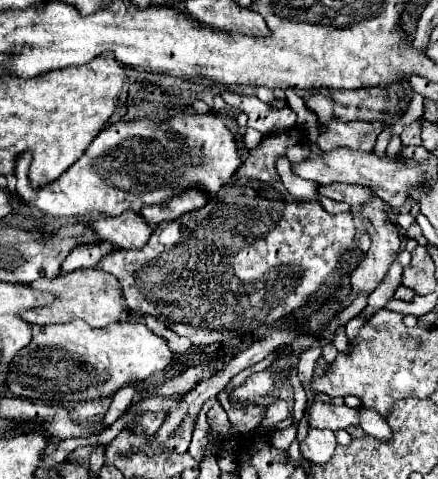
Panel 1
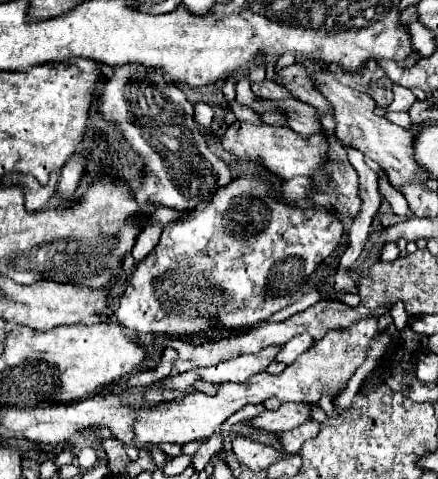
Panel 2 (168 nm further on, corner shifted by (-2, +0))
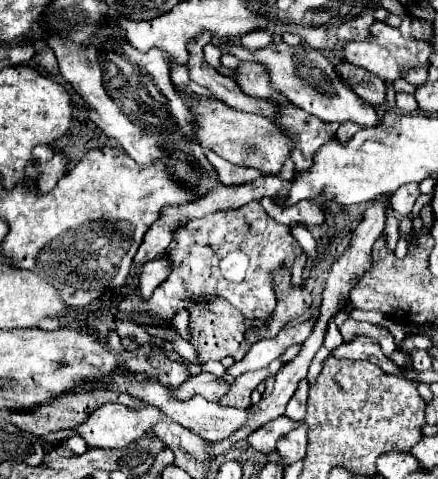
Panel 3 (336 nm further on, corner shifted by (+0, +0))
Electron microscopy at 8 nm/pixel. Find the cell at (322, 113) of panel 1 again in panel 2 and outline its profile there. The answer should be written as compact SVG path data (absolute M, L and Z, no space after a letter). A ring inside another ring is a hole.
M265 79L265 81L259 83L259 85L251 85L251 89L253 89L255 95L259 95L259 97L263 97L263 99L281 101L283 97L293 97L291 91L289 91L285 85L277 83L277 81L271 81L271 79Z

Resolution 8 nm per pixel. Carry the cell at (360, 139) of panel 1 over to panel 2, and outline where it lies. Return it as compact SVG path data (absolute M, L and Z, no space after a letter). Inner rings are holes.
M285 99L285 101L263 101L251 105L255 113L263 113L267 107L281 107L289 113L289 127L299 133L301 137L311 137L313 133L321 131L321 121L319 121L319 111L303 101L297 99Z

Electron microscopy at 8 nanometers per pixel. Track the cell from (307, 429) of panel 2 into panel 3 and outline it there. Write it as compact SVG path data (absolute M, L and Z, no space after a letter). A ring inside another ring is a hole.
M281 415L281 417L277 417L275 421L269 421L267 425L259 427L255 433L251 433L251 435L247 437L247 443L249 443L253 449L261 451L261 453L269 453L269 451L275 449L277 441L279 441L283 435L287 435L291 429L295 429L297 425L299 425L297 421L289 419L287 415Z

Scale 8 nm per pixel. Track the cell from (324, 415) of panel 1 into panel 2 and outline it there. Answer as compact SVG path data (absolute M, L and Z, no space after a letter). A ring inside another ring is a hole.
M283 403L277 411L263 411L251 425L265 431L289 431L311 419L311 407L301 403Z

